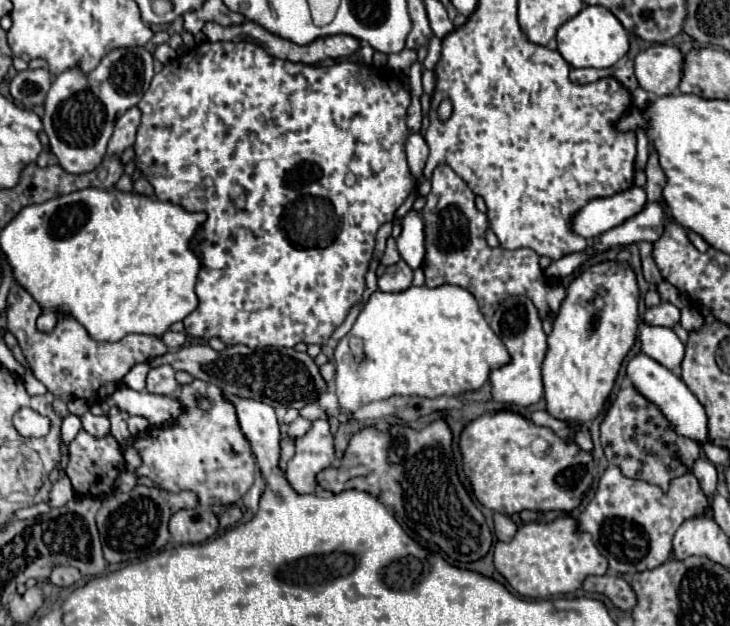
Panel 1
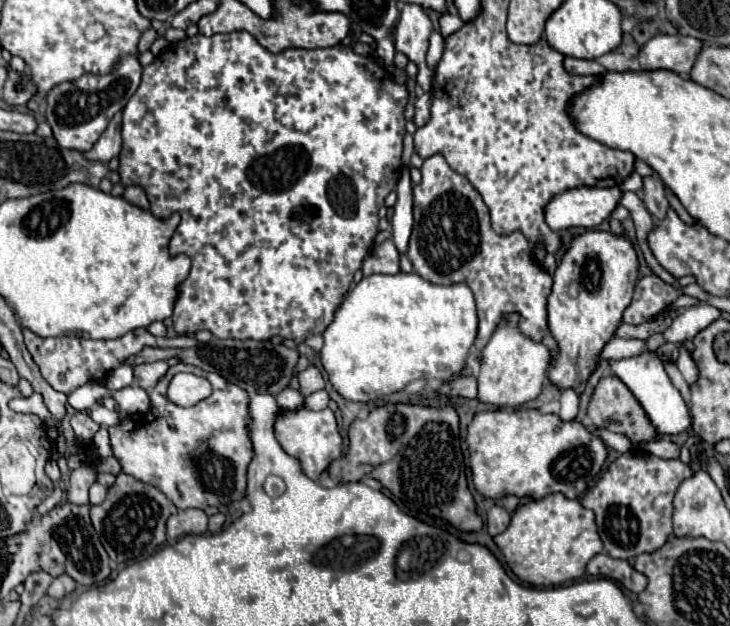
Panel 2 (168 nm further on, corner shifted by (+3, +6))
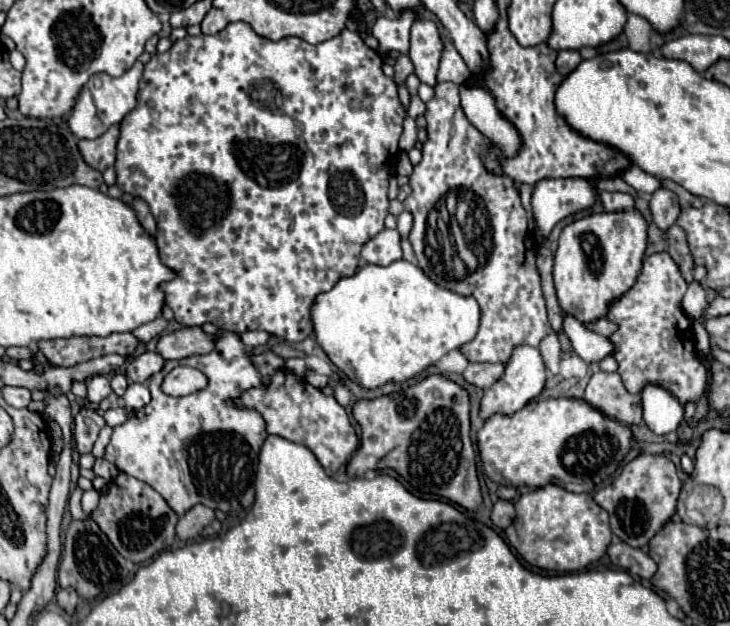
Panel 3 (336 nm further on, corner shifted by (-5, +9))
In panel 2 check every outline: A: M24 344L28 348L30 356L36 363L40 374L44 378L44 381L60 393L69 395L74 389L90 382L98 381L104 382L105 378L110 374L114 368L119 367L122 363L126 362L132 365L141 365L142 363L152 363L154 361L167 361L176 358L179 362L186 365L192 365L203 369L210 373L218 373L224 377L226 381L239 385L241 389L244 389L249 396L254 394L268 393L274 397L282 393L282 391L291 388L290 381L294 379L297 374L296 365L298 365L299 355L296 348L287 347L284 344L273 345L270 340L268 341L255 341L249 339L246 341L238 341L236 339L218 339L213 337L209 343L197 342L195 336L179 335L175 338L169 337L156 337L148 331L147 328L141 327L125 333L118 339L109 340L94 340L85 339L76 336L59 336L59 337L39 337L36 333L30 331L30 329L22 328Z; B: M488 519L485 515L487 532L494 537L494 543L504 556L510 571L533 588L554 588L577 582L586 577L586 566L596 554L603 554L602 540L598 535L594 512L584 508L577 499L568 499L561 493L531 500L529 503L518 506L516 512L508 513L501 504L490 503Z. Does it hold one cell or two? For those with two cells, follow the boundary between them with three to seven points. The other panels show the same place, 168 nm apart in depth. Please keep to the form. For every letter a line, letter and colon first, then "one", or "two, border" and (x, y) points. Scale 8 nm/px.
A: two, border (197, 344), (189, 347), (146, 346), (124, 361)
B: two, border (511, 514), (509, 525), (502, 532), (493, 536)

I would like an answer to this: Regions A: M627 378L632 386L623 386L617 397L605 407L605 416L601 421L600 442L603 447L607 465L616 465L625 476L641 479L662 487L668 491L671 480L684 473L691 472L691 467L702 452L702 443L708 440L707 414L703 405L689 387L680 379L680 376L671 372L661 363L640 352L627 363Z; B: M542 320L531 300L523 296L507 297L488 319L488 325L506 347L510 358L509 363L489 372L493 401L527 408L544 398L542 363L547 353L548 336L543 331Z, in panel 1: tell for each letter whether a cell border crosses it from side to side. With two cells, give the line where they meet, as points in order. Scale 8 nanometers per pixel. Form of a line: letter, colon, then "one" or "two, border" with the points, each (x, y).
A: two, border (631, 386), (658, 408), (677, 434), (691, 438), (700, 444)
B: one

